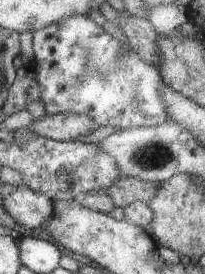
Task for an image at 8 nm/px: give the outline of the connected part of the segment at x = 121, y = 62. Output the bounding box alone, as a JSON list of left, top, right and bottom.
[32,16,168,130]

